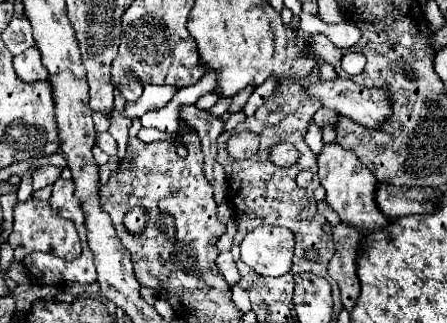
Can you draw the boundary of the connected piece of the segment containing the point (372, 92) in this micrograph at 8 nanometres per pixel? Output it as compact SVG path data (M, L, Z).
M319 81L309 85L311 95L317 95L323 107L337 109L341 115L353 119L355 123L377 129L385 119L391 117L391 99L383 87L363 87L355 81Z

